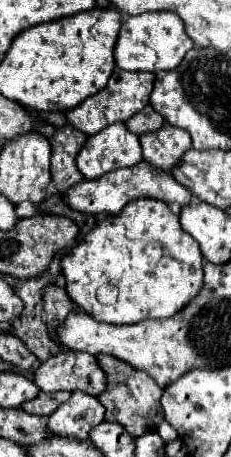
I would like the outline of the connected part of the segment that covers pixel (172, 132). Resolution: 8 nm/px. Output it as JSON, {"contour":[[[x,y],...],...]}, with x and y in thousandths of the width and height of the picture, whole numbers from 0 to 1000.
{"contour":[[[706,271],[697,284],[619,293],[602,302],[619,319],[619,350],[697,372],[758,368],[784,354],[792,337],[835,324],[818,289],[740,271]]]}

